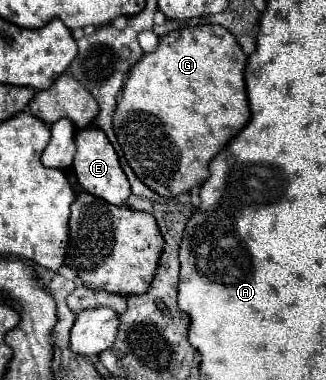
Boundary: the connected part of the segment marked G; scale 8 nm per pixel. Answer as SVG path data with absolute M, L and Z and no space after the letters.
M197 25L163 35L157 49L143 53L143 57L131 67L123 85L121 103L117 103L113 113L113 125L125 159L147 187L163 197L175 197L203 183L209 161L243 129L249 119L243 79L245 61L247 55L225 27Z

